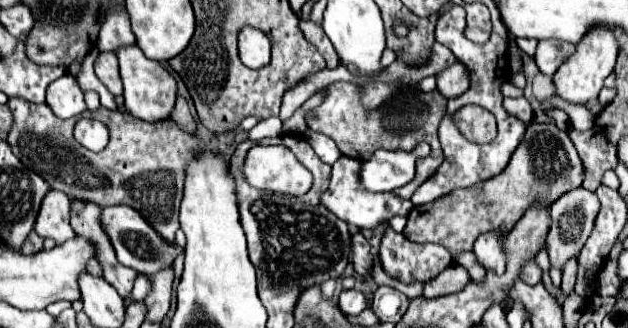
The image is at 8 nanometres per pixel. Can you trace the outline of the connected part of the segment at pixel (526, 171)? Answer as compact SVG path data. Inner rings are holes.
M548 122L548 124L528 124L526 126L526 134L524 140L520 142L520 146L514 150L510 164L506 166L506 170L496 176L490 178L474 188L468 190L454 190L448 196L442 196L426 206L418 206L412 208L412 212L408 214L408 224L404 228L404 236L412 242L436 242L442 244L444 248L450 250L452 256L456 256L462 250L472 250L474 240L490 230L502 228L502 230L510 230L514 228L514 224L522 218L522 214L526 212L526 208L538 198L544 204L552 204L556 198L560 198L564 192L576 190L582 184L582 162L576 154L576 148L572 144L572 140L568 138L566 132L558 130L556 124Z

